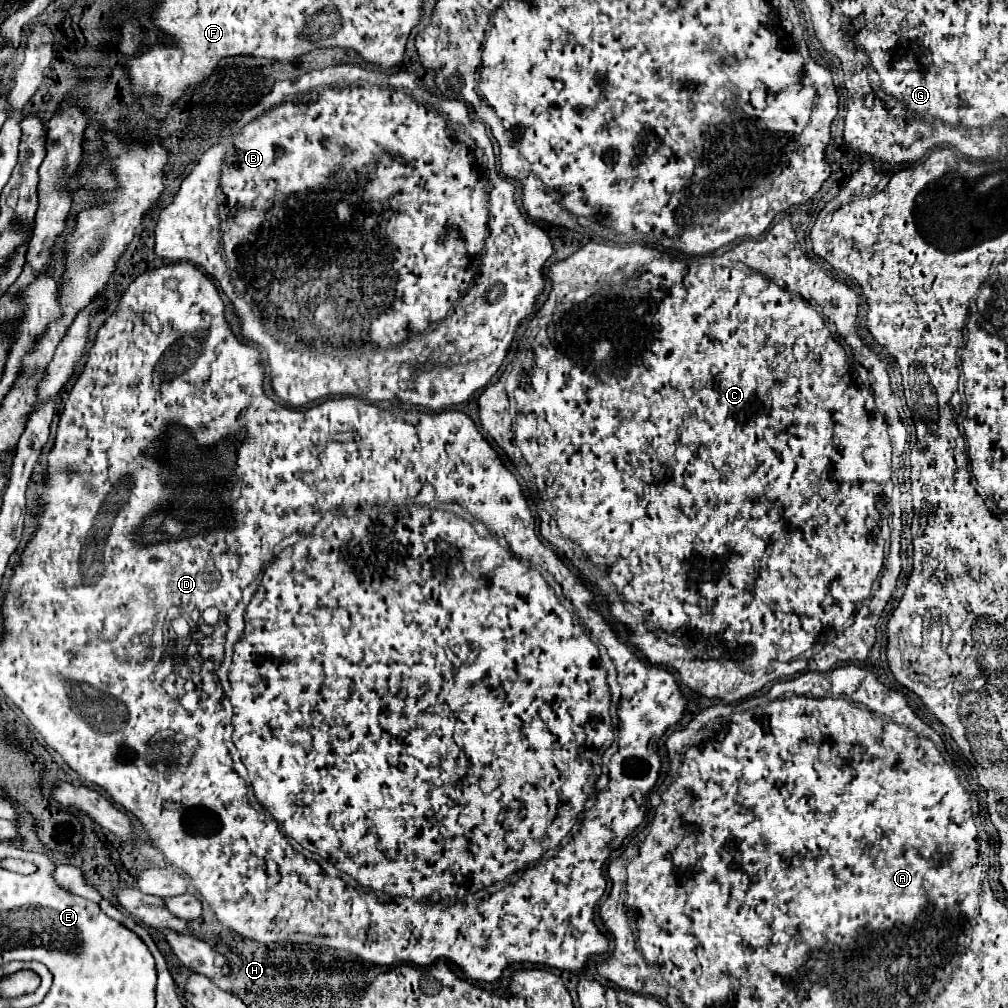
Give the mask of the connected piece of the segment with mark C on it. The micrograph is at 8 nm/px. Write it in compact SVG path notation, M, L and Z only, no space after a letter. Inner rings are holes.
M788 219L778 221L774 227L782 227L782 237L766 237L772 233L770 229L762 237L742 241L719 257L691 256L689 260L688 257L680 256L671 259L668 251L637 243L584 245L568 259L558 261L550 267L552 291L548 301L536 315L542 317L538 319L540 327L534 328L536 331L532 329L532 337L530 333L526 333L526 341L520 345L516 357L516 367L520 367L518 381L528 381L526 385L520 385L514 393L516 413L508 413L508 395L504 391L509 370L506 370L496 385L486 387L478 401L482 429L486 429L506 453L516 451L512 453L510 461L516 465L518 473L524 479L524 493L530 507L538 507L538 515L548 513L562 531L562 535L566 535L576 545L576 549L570 541L564 541L564 537L560 537L560 531L556 527L548 523L542 523L540 527L542 537L556 549L564 551L570 561L580 557L580 561L584 561L584 565L588 565L588 569L592 569L592 573L596 573L600 581L604 581L606 573L616 589L624 595L626 603L636 613L642 613L644 621L634 621L634 615L616 617L626 627L630 627L630 641L644 651L650 663L674 667L682 683L686 683L690 689L708 698L722 699L726 703L746 699L760 691L760 685L780 681L780 677L792 677L802 671L828 673L838 663L852 659L864 661L876 641L876 623L896 587L900 565L900 579L910 575L913 562L911 553L908 552L913 551L913 545L914 551L928 549L926 557L930 557L932 553L932 563L946 561L946 565L964 565L964 557L968 557L968 553L972 553L974 549L960 549L964 541L956 541L956 537L960 537L960 533L980 533L972 525L972 517L984 511L984 503L978 501L980 497L970 483L968 455L952 455L952 459L948 459L946 463L934 463L934 459L920 457L916 459L916 463L912 463L910 469L911 449L918 439L916 431L930 431L930 417L924 417L924 421L914 421L914 402L910 408L908 403L899 401L905 400L899 367L888 349L884 349L884 345L880 345L868 331L866 297L862 295L862 291L830 276L830 272L824 268L826 264L820 268L820 258L813 253L811 245L803 246L798 243L792 223ZM800 363L804 363L804 381L800 381ZM668 653L696 653L696 657L716 657L716 661L684 661L684 657L680 657L680 661L672 661L672 665L668 665ZM724 665L734 665L736 673L724 673Z

